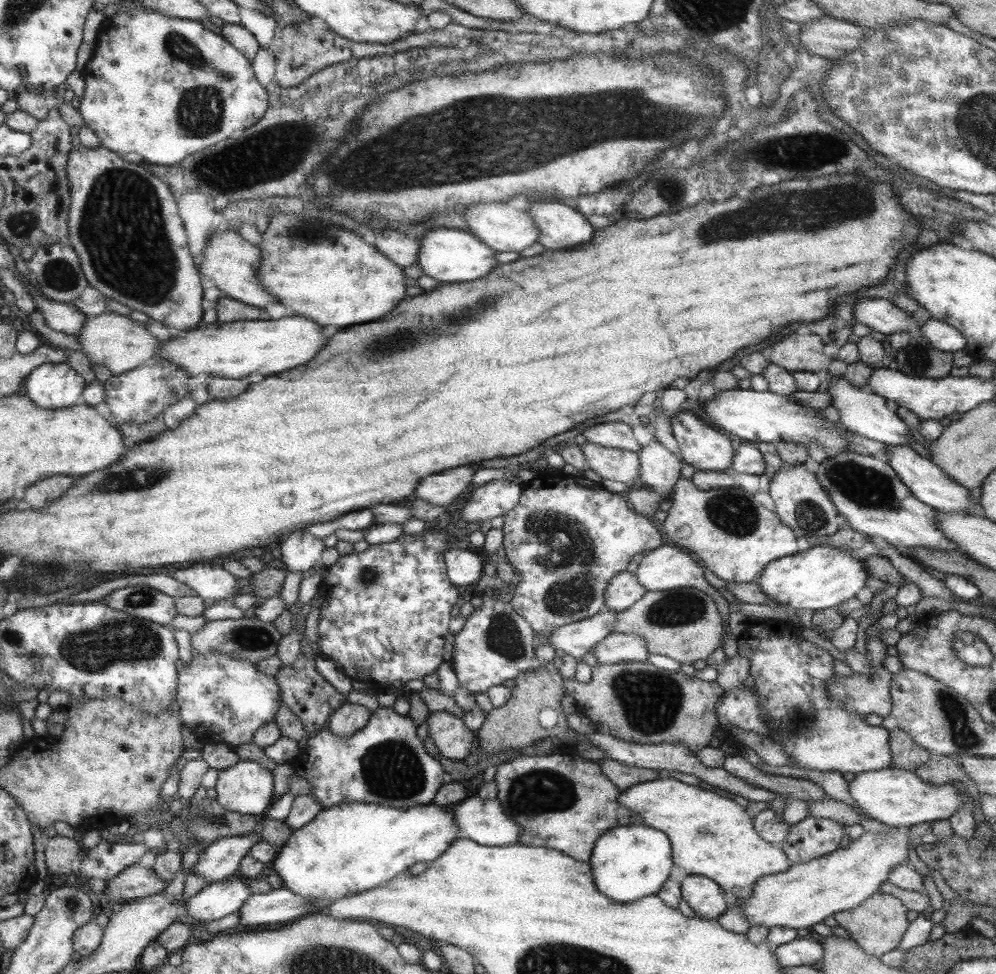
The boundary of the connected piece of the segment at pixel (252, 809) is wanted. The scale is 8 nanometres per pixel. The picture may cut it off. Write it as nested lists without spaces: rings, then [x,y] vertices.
[[[234,760],[229,768],[218,771],[214,789],[216,792],[215,800],[223,808],[230,809],[231,812],[251,816],[264,814],[271,804],[271,796],[274,796],[274,792],[271,792],[269,770],[265,770],[265,767],[255,761]]]

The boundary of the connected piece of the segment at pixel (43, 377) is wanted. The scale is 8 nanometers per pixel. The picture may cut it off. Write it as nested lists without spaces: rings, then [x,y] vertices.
[[[43,363],[27,380],[27,394],[46,410],[82,405],[86,387],[85,378],[69,363]]]

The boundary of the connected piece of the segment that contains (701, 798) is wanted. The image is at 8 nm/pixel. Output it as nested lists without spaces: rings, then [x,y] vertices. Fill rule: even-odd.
[[[672,777],[639,782],[621,790],[618,801],[623,807],[639,813],[643,825],[666,833],[673,848],[674,865],[683,869],[687,875],[705,876],[721,886],[728,900],[747,899],[752,896],[754,884],[763,876],[786,872],[790,867],[786,853],[779,846],[763,840],[753,827],[752,812],[735,801],[721,797],[699,786],[687,785]]]

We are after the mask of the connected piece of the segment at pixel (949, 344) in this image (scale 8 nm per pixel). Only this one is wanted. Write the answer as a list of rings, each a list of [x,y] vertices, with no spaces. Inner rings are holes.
[[[929,318],[919,328],[929,345],[941,352],[955,352],[966,346],[965,337],[952,326],[944,322]]]

